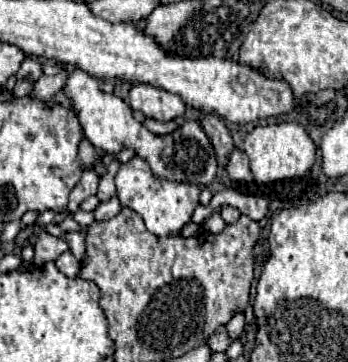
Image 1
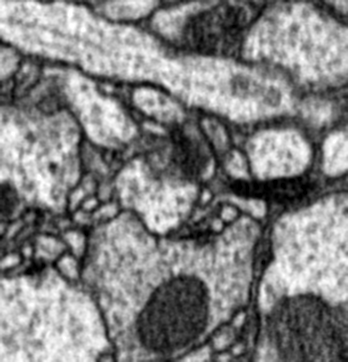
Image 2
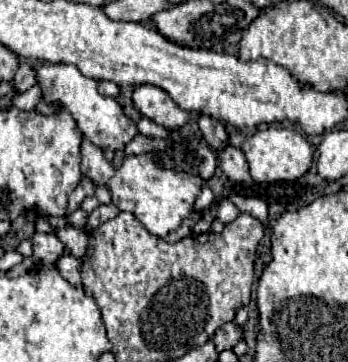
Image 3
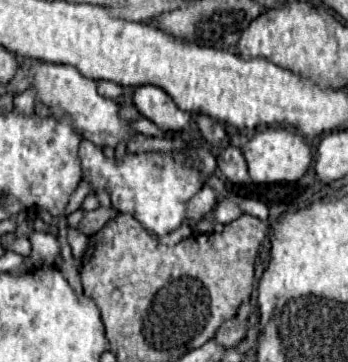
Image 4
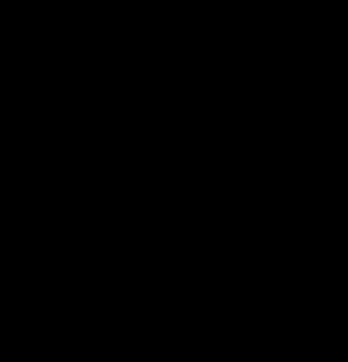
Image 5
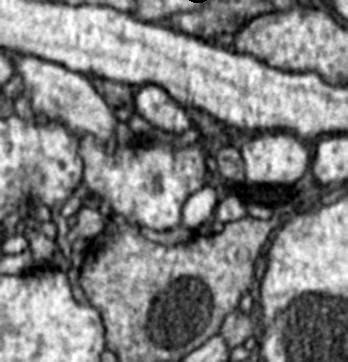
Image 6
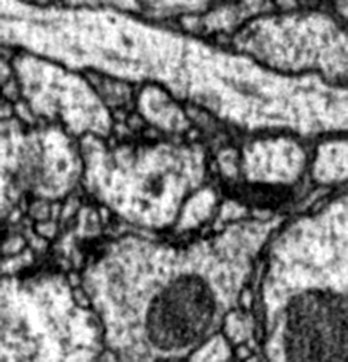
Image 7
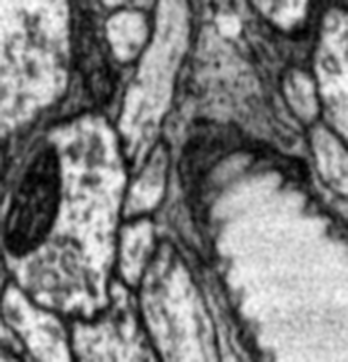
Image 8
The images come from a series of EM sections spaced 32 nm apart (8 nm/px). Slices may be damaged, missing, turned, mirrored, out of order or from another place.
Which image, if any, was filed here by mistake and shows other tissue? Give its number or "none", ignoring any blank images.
8

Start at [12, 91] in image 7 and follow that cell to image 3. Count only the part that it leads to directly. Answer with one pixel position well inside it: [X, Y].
[25, 79]

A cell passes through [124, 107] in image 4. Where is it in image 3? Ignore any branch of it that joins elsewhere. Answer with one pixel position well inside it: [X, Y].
[125, 99]

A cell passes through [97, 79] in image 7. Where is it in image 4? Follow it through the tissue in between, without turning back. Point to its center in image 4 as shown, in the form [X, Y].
[112, 91]

